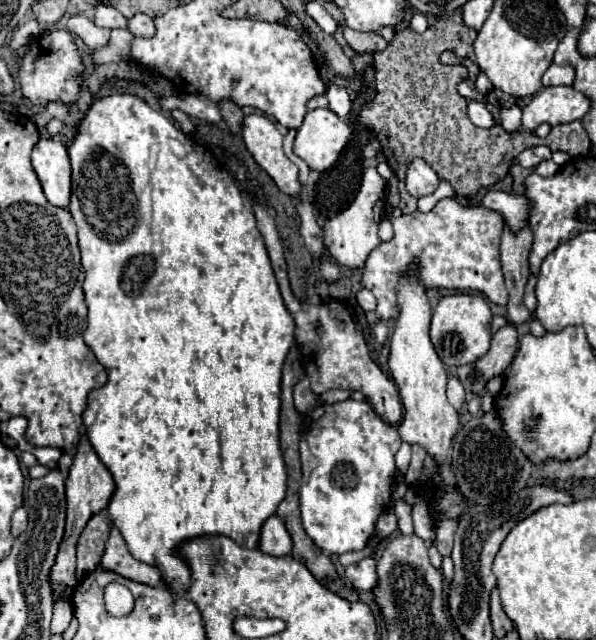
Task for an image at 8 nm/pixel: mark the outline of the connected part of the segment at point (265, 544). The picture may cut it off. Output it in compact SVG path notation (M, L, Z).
M270 516L262 530L260 530L260 542L258 550L266 552L268 556L286 556L292 550L292 538L286 532L282 520L278 516Z

